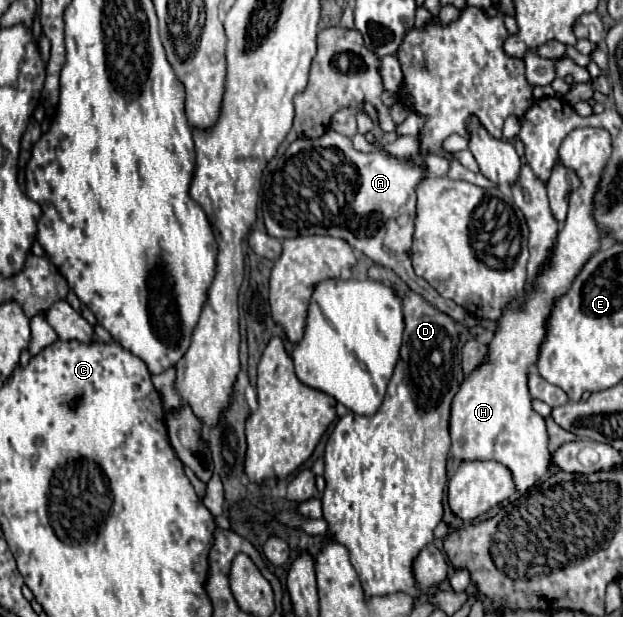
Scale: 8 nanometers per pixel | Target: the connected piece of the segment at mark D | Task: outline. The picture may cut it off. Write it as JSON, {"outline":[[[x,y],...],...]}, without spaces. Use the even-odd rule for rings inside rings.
{"outline":[[[407,290],[403,294],[405,334],[401,346],[401,358],[389,382],[385,400],[375,416],[345,414],[333,428],[325,446],[325,492],[323,492],[323,518],[329,524],[329,540],[335,540],[349,548],[351,564],[355,566],[365,596],[383,596],[393,592],[409,592],[415,598],[423,596],[415,588],[411,562],[421,548],[433,542],[433,530],[443,518],[443,490],[445,490],[445,464],[449,456],[449,410],[459,382],[453,370],[459,368],[457,342],[459,322],[439,312],[433,304]],[[411,376],[423,376],[423,390],[417,388]]]}

